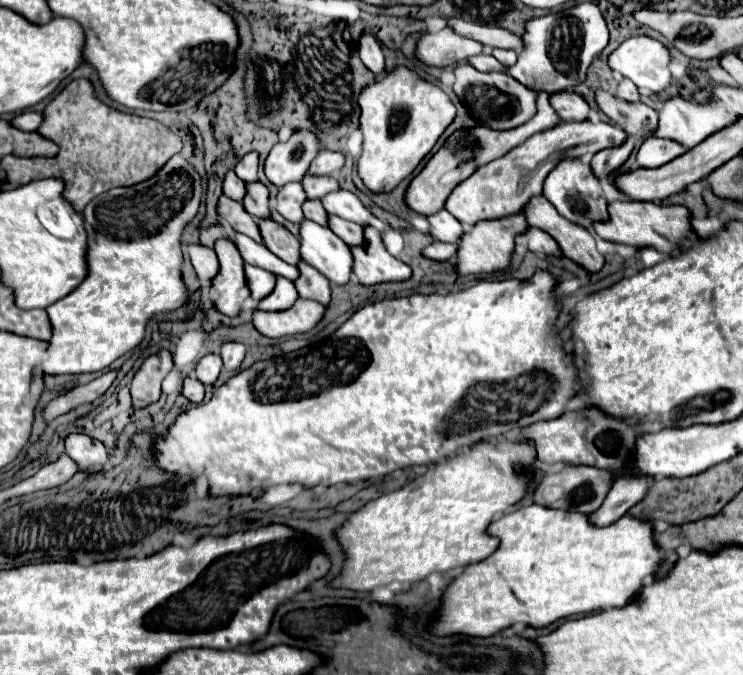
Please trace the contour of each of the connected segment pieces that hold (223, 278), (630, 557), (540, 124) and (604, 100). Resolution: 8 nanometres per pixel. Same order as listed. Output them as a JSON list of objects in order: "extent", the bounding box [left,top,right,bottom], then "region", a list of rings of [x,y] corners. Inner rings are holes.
[{"extent":[213,238,251,316],"region":[[[221,238],[215,242],[215,252],[221,262],[219,274],[213,278],[213,286],[219,292],[217,310],[227,316],[237,316],[241,304],[251,296],[245,280],[245,260],[237,252],[235,242]]]},{"extent":[433,504,661,638],"region":[[[529,504],[495,520],[489,526],[489,534],[501,540],[499,548],[489,558],[467,566],[467,570],[447,586],[439,618],[433,624],[435,634],[443,636],[461,632],[487,638],[517,622],[543,628],[573,614],[589,614],[599,608],[625,606],[637,598],[637,592],[643,588],[643,580],[653,578],[661,568],[661,556],[655,542],[655,522],[637,520],[627,514],[615,524],[601,528],[595,526],[585,512]]]},{"extent":[405,92,559,216],"region":[[[541,92],[539,98],[537,98],[537,114],[529,122],[525,122],[525,124],[521,124],[521,126],[517,126],[513,130],[497,132],[497,130],[491,130],[487,126],[455,130],[453,136],[447,140],[447,144],[441,146],[431,156],[431,160],[425,164],[425,168],[411,180],[411,184],[409,184],[407,192],[405,192],[405,204],[411,210],[415,210],[415,212],[419,212],[423,216],[431,216],[433,212],[439,212],[457,184],[467,180],[473,172],[477,172],[481,166],[489,164],[491,160],[505,156],[511,148],[519,146],[529,136],[533,136],[533,134],[537,134],[537,132],[541,132],[545,128],[553,128],[557,122],[559,122],[559,118],[557,118],[555,110],[549,104],[549,96],[545,92]]]},{"extent":[595,90,657,138],"region":[[[597,90],[595,94],[597,106],[627,134],[635,138],[645,138],[657,126],[657,112],[643,102],[625,102],[617,96],[611,96],[605,90]]]}]

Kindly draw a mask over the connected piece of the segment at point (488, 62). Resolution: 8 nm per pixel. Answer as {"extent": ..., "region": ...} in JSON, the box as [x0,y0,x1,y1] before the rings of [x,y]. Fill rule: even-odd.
{"extent":[467,54,507,72],"region":[[[479,54],[479,56],[471,56],[467,60],[471,66],[475,66],[477,70],[481,72],[501,72],[501,70],[507,70],[505,66],[501,66],[499,60],[495,60],[491,54]]]}

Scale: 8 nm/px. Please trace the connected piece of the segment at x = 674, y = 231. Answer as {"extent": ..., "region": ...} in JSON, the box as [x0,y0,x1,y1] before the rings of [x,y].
{"extent":[593,202,689,254],"region":[[[609,202],[609,220],[593,224],[593,230],[599,238],[609,242],[623,242],[635,248],[653,246],[663,254],[671,254],[679,248],[679,240],[685,238],[689,230],[689,210],[683,206],[659,206],[653,202]]]}

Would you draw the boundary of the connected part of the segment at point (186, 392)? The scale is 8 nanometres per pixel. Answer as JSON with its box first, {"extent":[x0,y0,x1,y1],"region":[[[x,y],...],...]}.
{"extent":[183,374,205,404],"region":[[[191,374],[191,376],[185,378],[185,384],[183,384],[183,396],[185,396],[187,400],[191,400],[193,404],[203,402],[203,398],[205,398],[205,386],[197,380],[195,374]]]}

